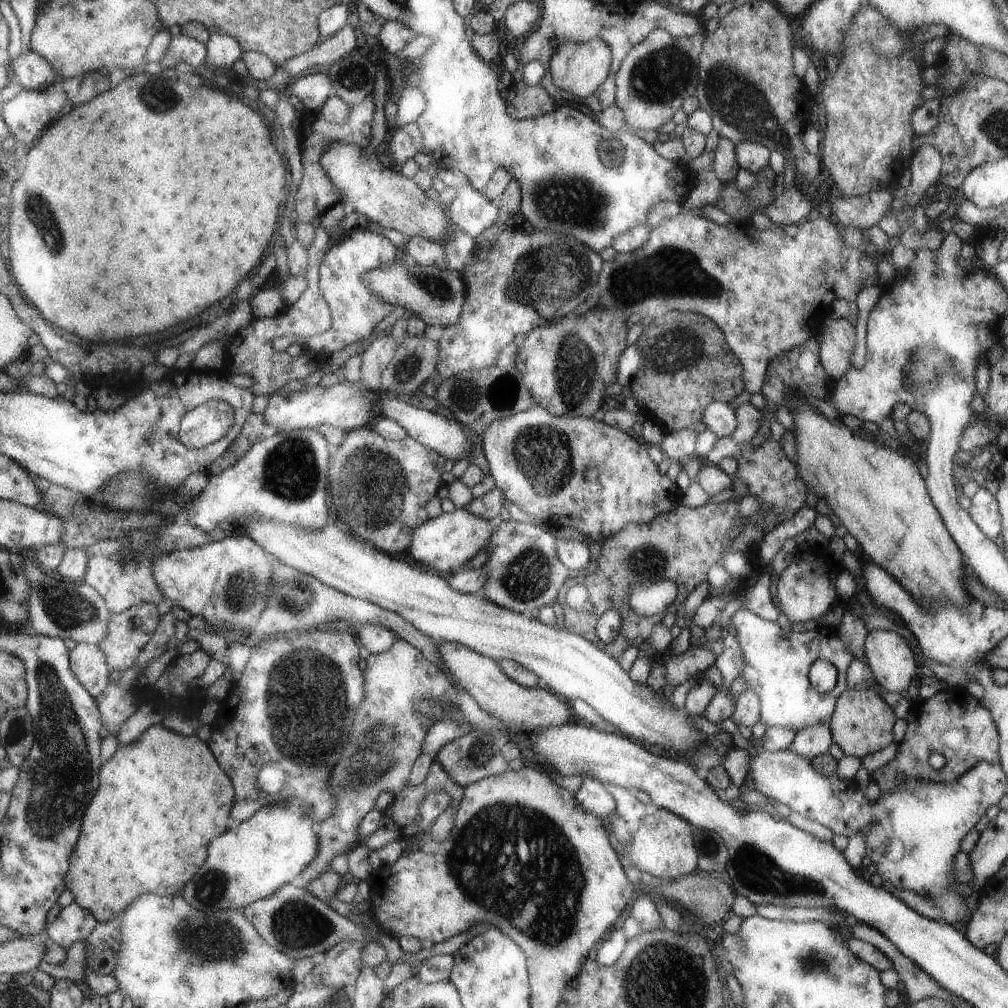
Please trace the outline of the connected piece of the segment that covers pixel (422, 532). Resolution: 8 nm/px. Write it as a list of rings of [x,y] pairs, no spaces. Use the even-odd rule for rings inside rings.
[[[456,508],[453,512],[430,518],[425,524],[415,528],[412,534],[413,542],[405,554],[428,569],[433,568],[437,572],[448,572],[448,575],[452,575],[463,570],[477,552],[484,550],[493,525],[494,520],[483,520],[465,509]]]

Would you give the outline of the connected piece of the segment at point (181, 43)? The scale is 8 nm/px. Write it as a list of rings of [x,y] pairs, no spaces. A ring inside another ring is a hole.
[[[181,32],[171,40],[165,55],[160,60],[163,68],[174,68],[179,62],[191,64],[194,68],[203,68],[207,60],[207,45]]]

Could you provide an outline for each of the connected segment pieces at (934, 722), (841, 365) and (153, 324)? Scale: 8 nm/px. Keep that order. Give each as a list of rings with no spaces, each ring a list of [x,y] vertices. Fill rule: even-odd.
[[[964,686],[939,689],[930,697],[921,699],[918,704],[911,704],[904,721],[906,731],[903,740],[897,745],[894,758],[869,775],[875,784],[879,784],[880,792],[891,786],[891,782],[887,780],[897,778],[899,774],[913,778],[929,778],[928,758],[931,752],[941,754],[945,758],[943,766],[931,776],[931,780],[943,782],[955,782],[961,774],[965,774],[978,762],[999,762],[995,723],[987,710]]]
[[[822,317],[819,333],[818,361],[829,380],[839,380],[851,367],[849,358],[855,343],[855,325],[851,318],[833,320]]]
[[[142,70],[127,76],[127,80],[123,80],[119,86],[113,86],[109,92],[61,116],[41,134],[33,150],[26,156],[29,164],[11,191],[9,268],[27,300],[39,308],[51,324],[97,342],[127,340],[163,332],[169,326],[195,318],[231,294],[241,280],[245,280],[260,266],[259,262],[263,260],[263,254],[271,244],[279,224],[279,208],[289,194],[287,168],[259,112],[223,90],[204,85],[191,86],[181,80],[163,78]]]

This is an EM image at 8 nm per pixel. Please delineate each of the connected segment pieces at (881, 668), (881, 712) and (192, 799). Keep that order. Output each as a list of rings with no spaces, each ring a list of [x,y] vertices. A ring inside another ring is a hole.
[[[869,630],[864,638],[864,658],[879,686],[883,686],[890,694],[905,693],[905,688],[915,679],[921,669],[917,657],[909,649],[907,642],[897,632],[891,630]]]
[[[873,689],[849,690],[841,692],[834,706],[834,712],[827,723],[831,740],[843,754],[862,759],[867,754],[885,748],[893,741],[891,732],[896,721],[894,710]]]
[[[158,724],[151,726],[133,744],[119,748],[117,754],[107,764],[103,764],[101,776],[99,776],[101,778],[101,788],[95,794],[95,800],[91,800],[91,804],[87,808],[87,816],[83,816],[83,836],[79,838],[79,844],[75,848],[75,856],[71,858],[71,868],[67,873],[66,880],[67,889],[71,890],[76,896],[76,903],[93,912],[98,917],[100,923],[111,920],[115,914],[119,914],[123,908],[127,908],[127,904],[131,904],[143,892],[155,892],[155,894],[165,894],[165,896],[177,896],[177,894],[181,894],[181,890],[185,888],[185,884],[197,874],[199,866],[205,862],[209,842],[213,838],[225,834],[225,830],[227,830],[225,824],[229,820],[229,814],[231,814],[231,808],[233,808],[233,802],[235,802],[235,792],[233,792],[231,778],[217,764],[217,760],[215,760],[213,754],[214,752],[211,752],[211,748],[205,742],[201,742],[197,736],[185,738],[185,736],[173,732],[173,730],[167,728],[165,725]]]

